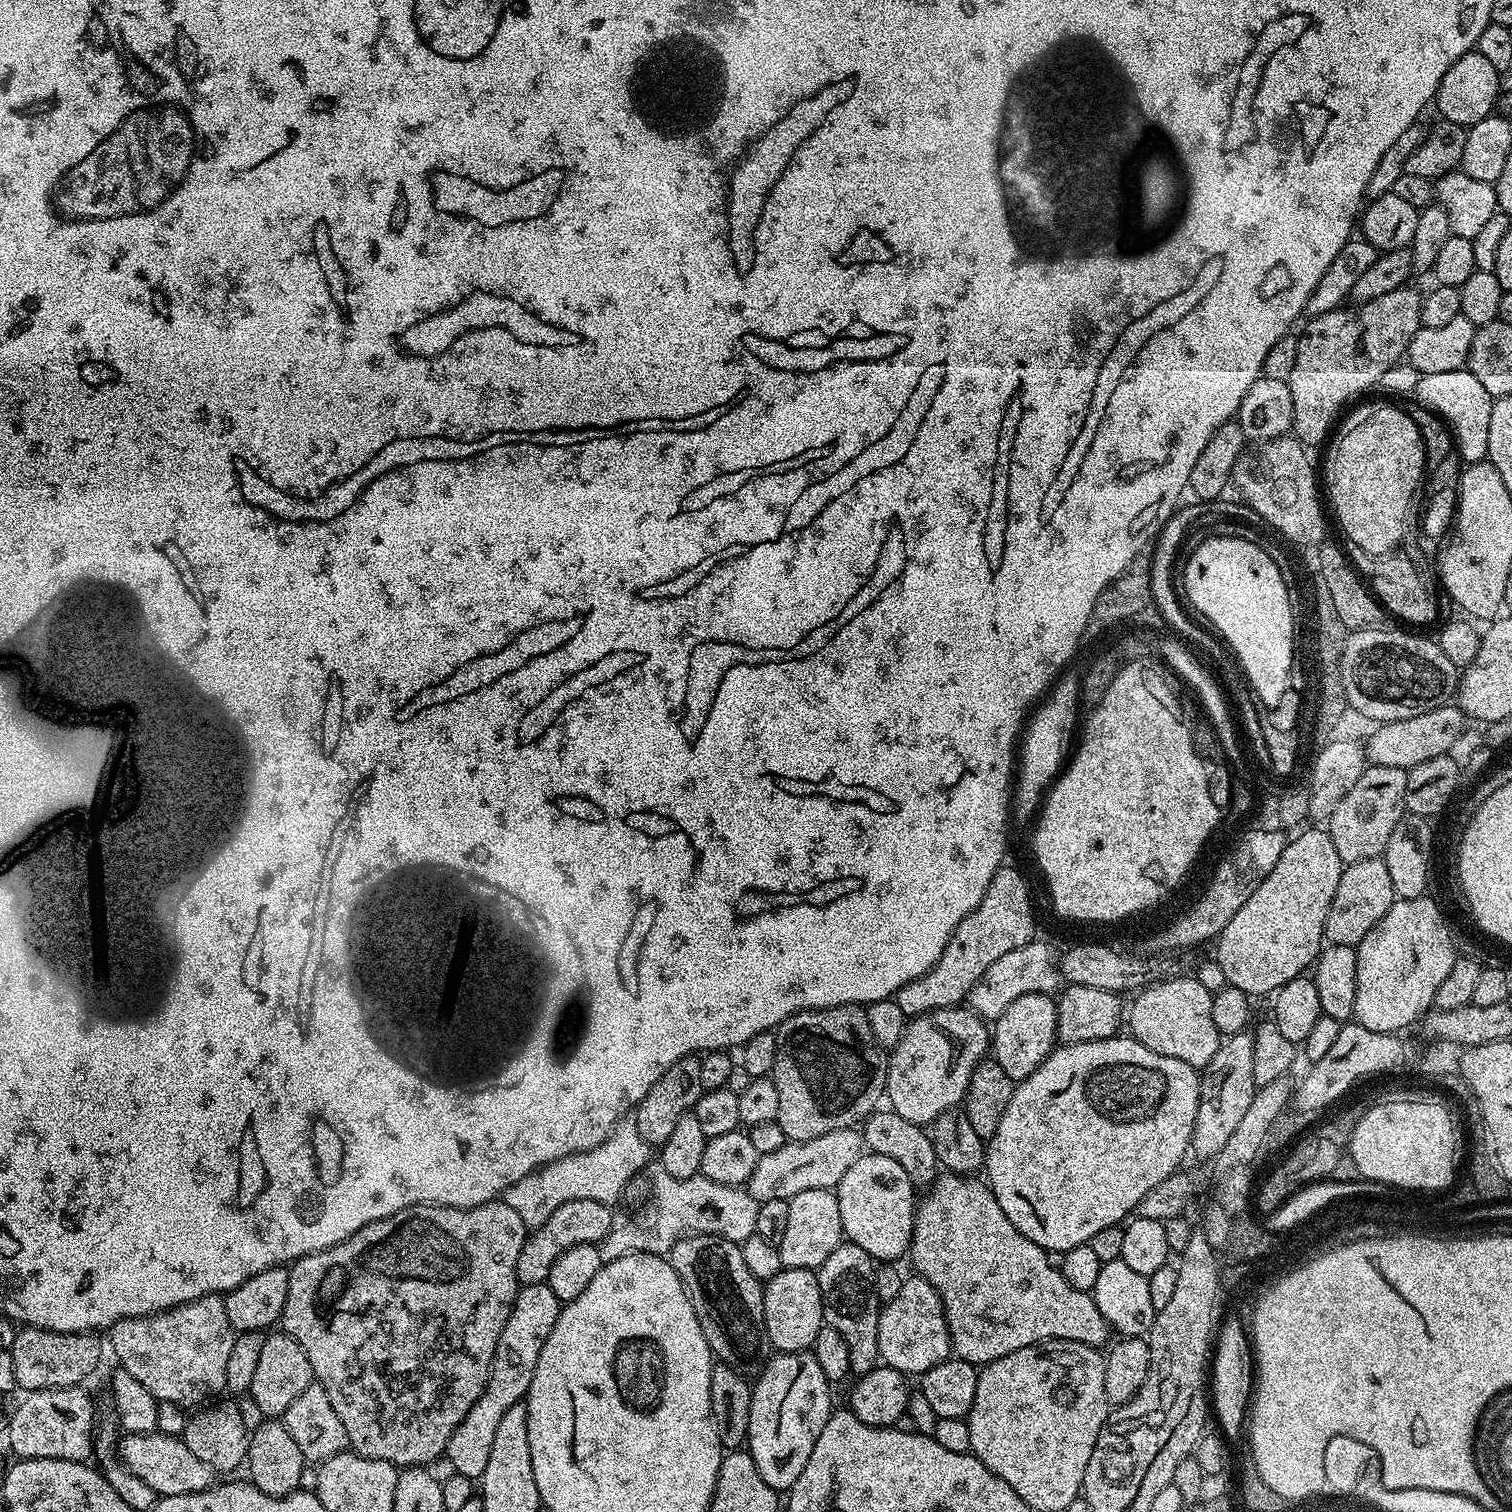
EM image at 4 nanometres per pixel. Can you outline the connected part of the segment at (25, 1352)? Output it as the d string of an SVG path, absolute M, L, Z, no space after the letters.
M21 1327L14 1338L14 1346L10 1349L14 1358L14 1378L17 1389L25 1393L46 1390L47 1388L75 1388L83 1385L87 1376L96 1372L106 1348L100 1345L99 1335L90 1332L51 1332L41 1328Z

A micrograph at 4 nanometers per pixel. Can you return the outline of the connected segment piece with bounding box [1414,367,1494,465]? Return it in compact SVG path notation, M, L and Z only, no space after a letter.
M1467 367L1458 370L1446 370L1446 374L1426 374L1420 377L1418 386L1414 393L1415 403L1421 404L1423 408L1430 409L1436 413L1445 424L1448 425L1454 441L1455 451L1460 452L1465 465L1481 463L1488 455L1488 437L1490 431L1490 410L1492 409L1493 396L1486 394L1486 389L1474 374L1468 372Z

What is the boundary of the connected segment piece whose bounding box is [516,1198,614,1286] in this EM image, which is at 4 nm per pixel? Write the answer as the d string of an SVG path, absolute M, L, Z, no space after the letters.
M582 1198L566 1202L566 1206L558 1206L558 1210L546 1218L541 1228L529 1231L528 1240L522 1246L522 1254L518 1254L517 1285L545 1283L550 1274L550 1266L554 1266L558 1257L575 1244L599 1245L601 1238L610 1230L613 1215L613 1209L609 1205L594 1198Z

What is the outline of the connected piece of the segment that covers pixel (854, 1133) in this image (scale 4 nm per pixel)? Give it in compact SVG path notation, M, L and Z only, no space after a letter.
M856 1128L830 1130L830 1134L822 1134L813 1140L803 1142L785 1142L774 1154L760 1157L758 1166L754 1166L754 1174L750 1174L747 1190L756 1200L792 1200L802 1190L835 1189L837 1182L858 1162L865 1151L863 1135Z

